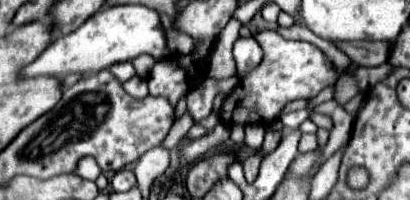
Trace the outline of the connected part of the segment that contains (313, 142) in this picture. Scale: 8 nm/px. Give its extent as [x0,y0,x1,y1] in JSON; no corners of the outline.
[299,133,317,153]

